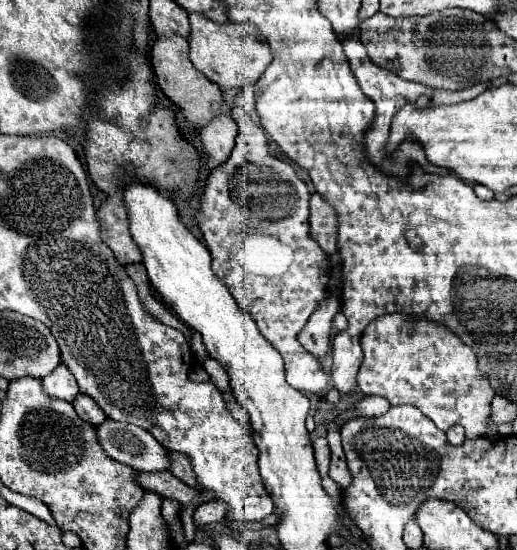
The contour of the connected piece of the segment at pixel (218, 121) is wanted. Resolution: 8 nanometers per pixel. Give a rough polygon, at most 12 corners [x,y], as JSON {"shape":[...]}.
{"shape":[[228,112],[200,130],[210,168],[228,160],[238,124]]}

